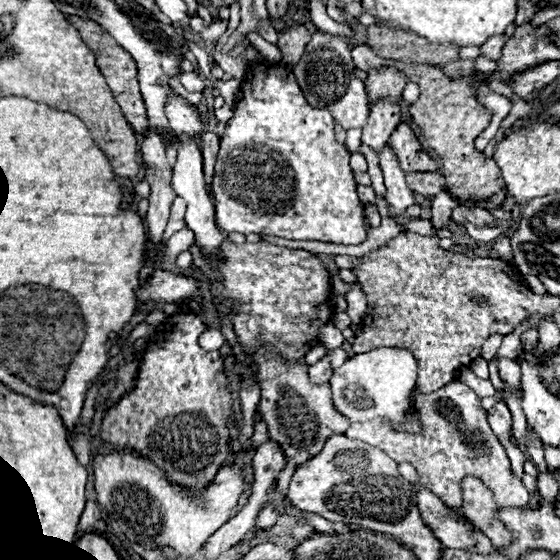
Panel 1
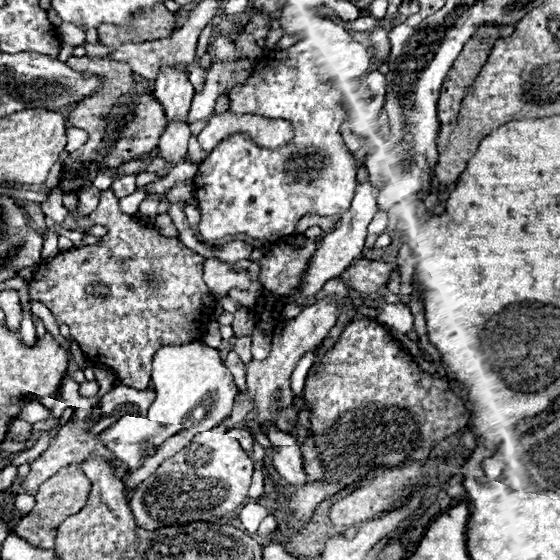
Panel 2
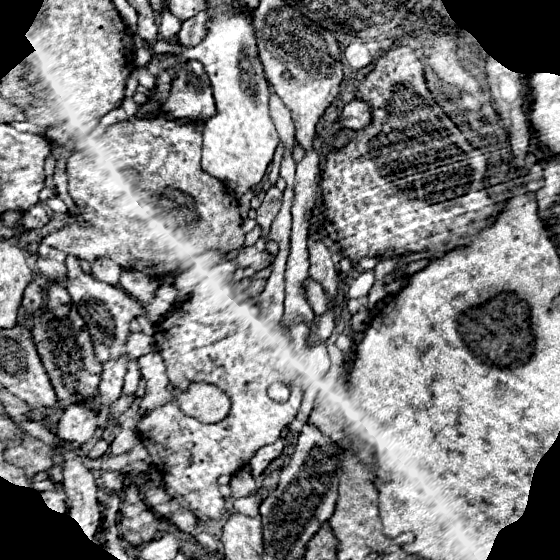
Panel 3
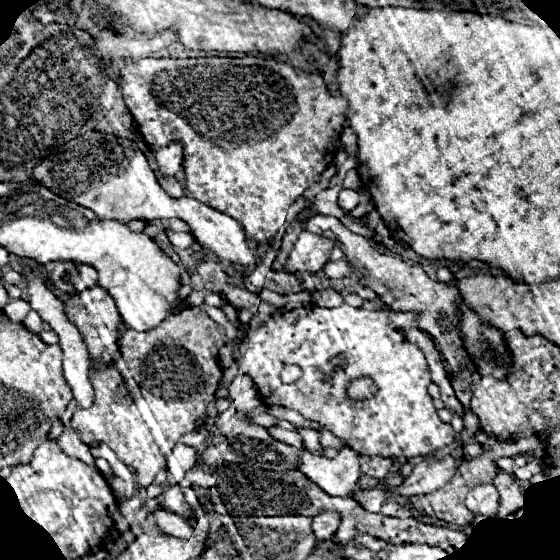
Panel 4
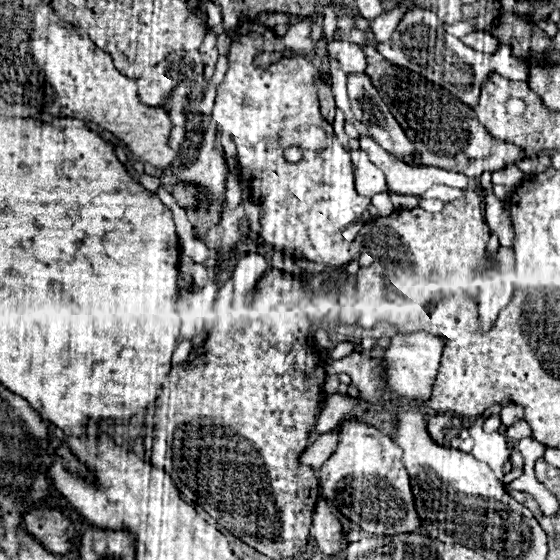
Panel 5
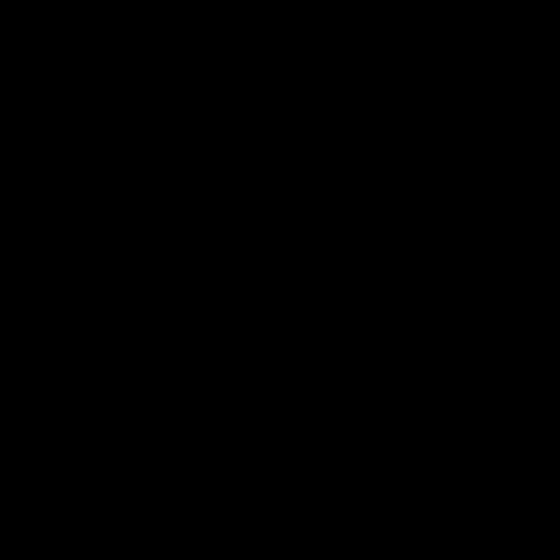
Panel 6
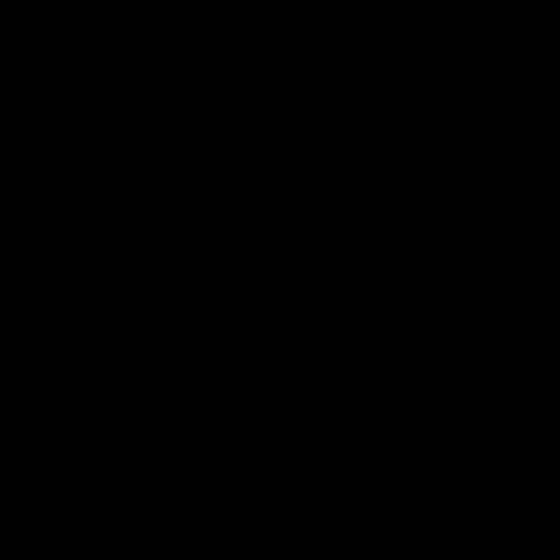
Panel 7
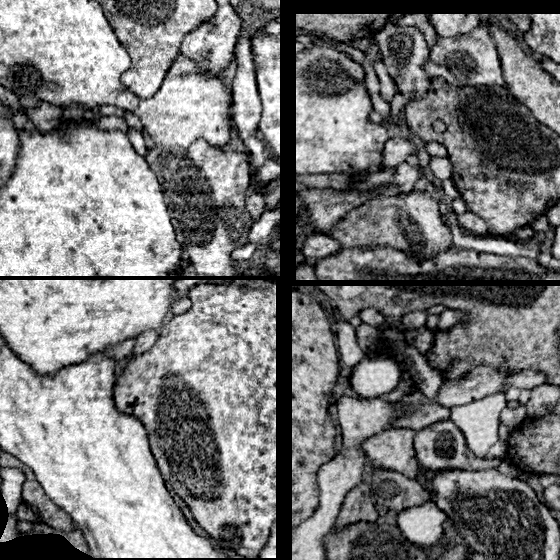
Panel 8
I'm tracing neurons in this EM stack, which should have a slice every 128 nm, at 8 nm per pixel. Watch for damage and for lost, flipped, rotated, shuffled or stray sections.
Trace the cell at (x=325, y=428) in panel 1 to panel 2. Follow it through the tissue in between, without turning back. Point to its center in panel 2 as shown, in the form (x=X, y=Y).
(x=267, y=382)

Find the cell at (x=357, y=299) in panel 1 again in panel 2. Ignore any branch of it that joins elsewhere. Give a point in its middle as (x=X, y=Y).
(x=220, y=278)

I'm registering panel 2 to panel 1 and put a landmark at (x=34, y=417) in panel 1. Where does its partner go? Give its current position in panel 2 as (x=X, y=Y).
(x=539, y=428)

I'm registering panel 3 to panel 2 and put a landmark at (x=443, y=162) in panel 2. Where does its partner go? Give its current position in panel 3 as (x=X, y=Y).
(x=357, y=479)

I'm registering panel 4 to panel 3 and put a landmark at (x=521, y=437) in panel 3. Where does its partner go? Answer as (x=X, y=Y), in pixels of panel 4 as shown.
(x=535, y=119)

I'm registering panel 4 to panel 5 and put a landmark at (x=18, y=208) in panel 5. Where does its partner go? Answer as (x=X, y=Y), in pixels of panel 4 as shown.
(x=546, y=175)

